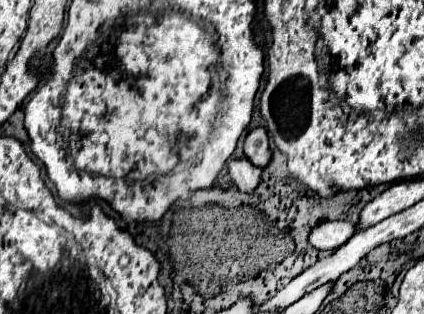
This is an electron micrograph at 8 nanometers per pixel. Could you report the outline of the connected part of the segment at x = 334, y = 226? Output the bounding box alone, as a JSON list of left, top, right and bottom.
[308,221,354,249]

